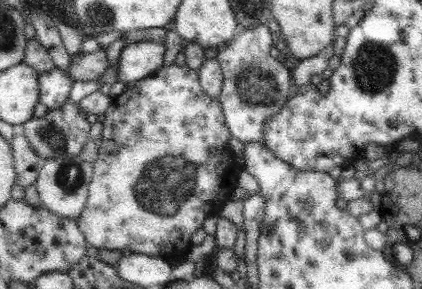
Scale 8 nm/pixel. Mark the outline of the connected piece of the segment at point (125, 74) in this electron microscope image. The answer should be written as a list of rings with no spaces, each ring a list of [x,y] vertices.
[[[141,41],[126,44],[118,66],[118,81],[128,85],[151,77],[164,67],[165,54],[167,46],[164,43]]]

